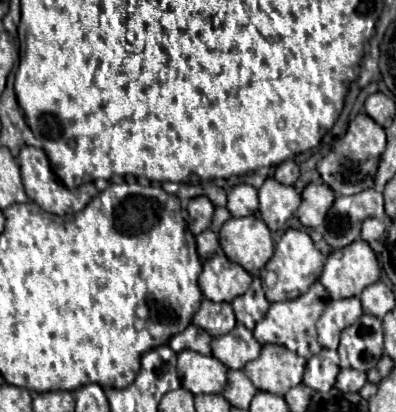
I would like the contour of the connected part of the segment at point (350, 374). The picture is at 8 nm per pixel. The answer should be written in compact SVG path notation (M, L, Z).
M344 368L336 376L336 388L342 392L358 392L366 384L366 374L354 368Z

